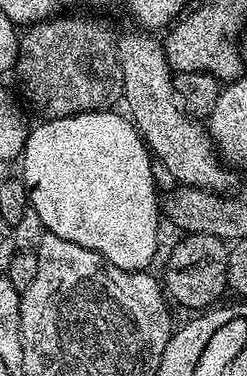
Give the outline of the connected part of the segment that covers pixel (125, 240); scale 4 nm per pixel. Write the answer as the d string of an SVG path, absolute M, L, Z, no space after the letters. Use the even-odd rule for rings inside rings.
M101 110L40 122L37 128L29 131L25 142L22 183L28 193L29 205L38 210L38 218L42 218L51 235L66 238L66 242L74 242L86 250L94 250L122 270L143 272L156 256L154 160L131 119L121 116L116 110Z

